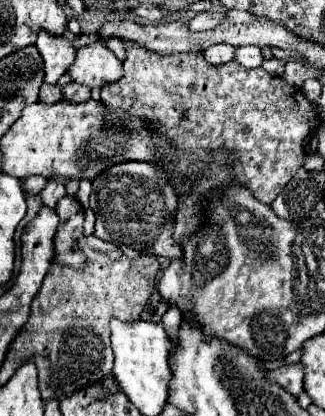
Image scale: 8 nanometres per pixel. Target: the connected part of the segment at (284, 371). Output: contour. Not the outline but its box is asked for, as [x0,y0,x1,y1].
[268,363,304,397]

